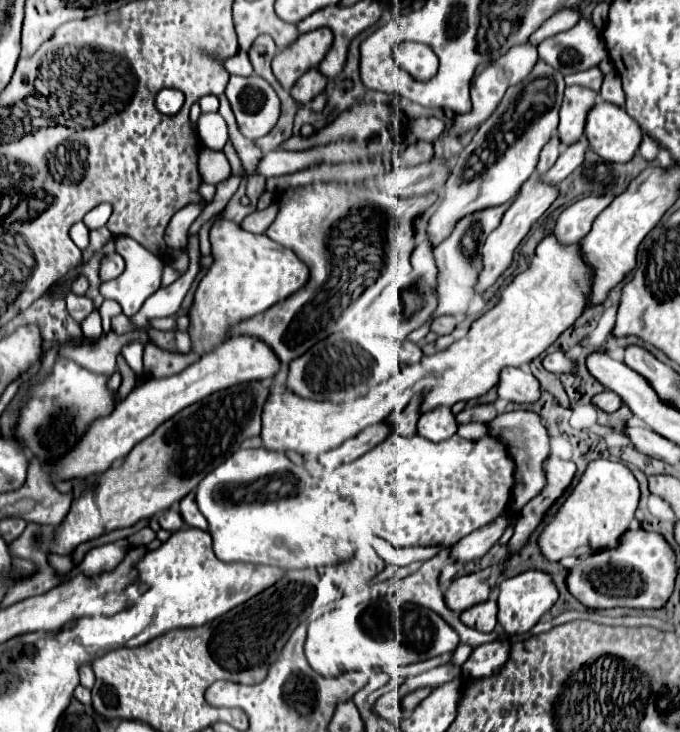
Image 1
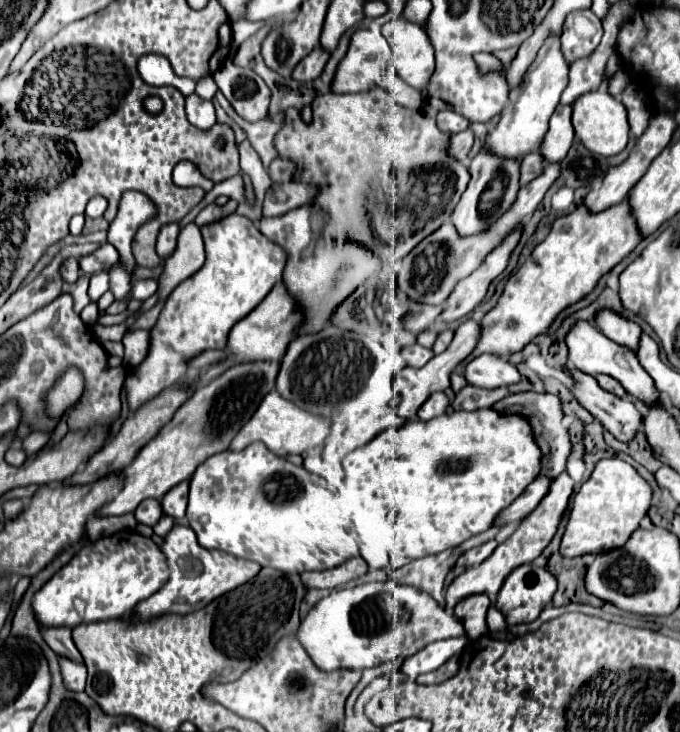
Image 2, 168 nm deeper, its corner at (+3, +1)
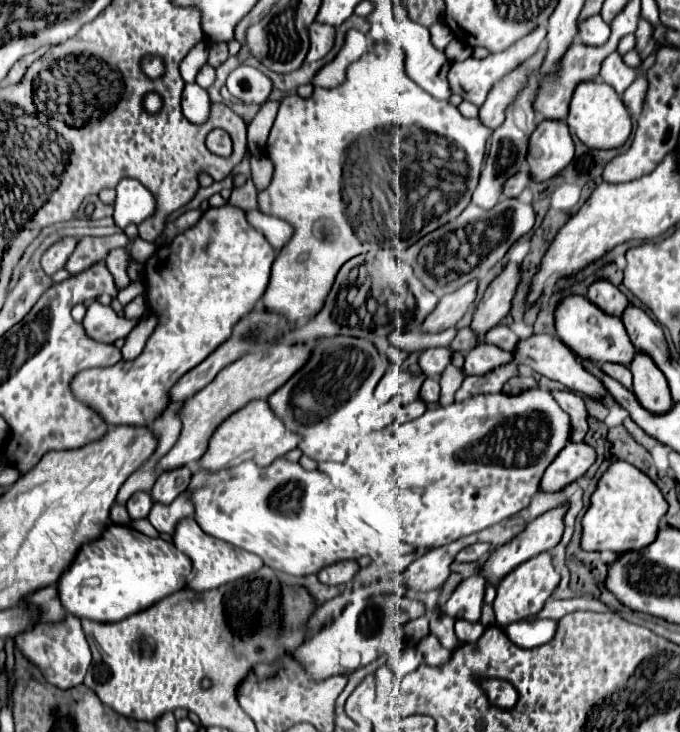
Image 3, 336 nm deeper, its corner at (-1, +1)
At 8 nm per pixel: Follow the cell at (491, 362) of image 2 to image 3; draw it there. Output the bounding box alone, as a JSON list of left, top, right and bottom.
[464,344,514,376]

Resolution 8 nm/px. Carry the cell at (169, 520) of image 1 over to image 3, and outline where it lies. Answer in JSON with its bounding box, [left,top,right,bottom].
[126,490,154,520]

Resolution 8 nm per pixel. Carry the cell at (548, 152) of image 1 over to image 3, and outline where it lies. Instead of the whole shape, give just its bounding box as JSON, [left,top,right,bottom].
[506,170,532,198]

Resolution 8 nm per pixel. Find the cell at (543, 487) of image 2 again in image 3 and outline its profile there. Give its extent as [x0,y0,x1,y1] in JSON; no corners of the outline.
[540,442,596,492]

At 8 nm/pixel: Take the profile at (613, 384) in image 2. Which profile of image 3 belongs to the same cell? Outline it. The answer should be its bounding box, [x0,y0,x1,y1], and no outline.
[600,362,632,390]

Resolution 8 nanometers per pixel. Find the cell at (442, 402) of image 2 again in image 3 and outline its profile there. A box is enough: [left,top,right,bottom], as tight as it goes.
[420,378,440,406]

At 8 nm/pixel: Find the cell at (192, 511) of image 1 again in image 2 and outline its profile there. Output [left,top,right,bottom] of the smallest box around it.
[162,482,188,522]

